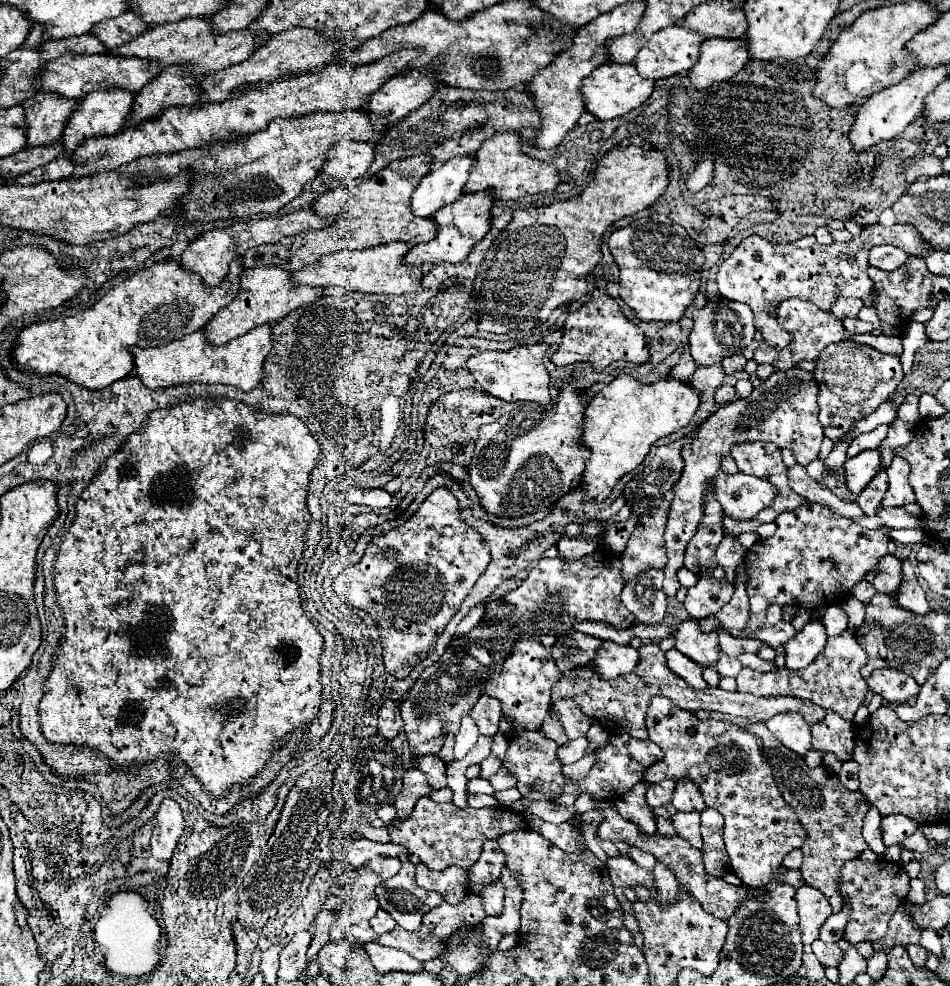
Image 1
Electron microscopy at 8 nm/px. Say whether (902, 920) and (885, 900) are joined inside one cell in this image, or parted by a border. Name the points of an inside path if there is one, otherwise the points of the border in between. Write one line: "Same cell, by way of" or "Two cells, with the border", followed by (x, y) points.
Two cells, with the border (856, 945), (865, 941), (874, 942), (884, 938), (892, 916), (907, 901)

